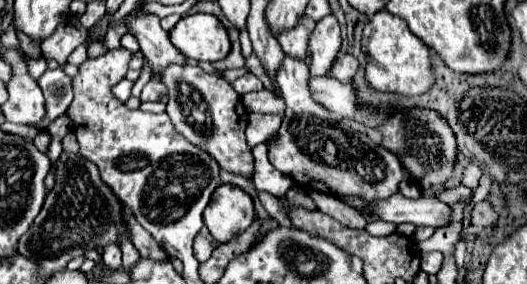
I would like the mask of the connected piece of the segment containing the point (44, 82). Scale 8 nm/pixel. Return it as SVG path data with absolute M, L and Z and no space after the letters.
M58 67L58 69L46 69L46 73L36 83L42 89L48 105L46 125L38 125L38 129L46 129L50 121L64 115L68 105L72 103L72 97L74 97L72 79L66 73L62 73L62 67Z

